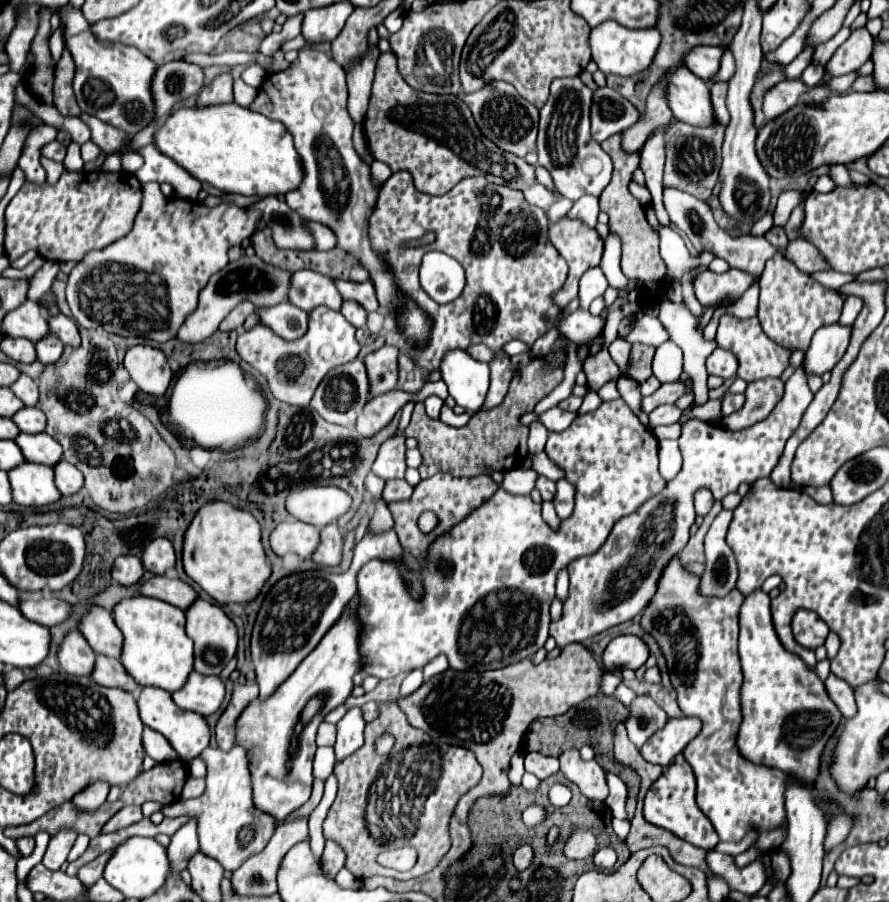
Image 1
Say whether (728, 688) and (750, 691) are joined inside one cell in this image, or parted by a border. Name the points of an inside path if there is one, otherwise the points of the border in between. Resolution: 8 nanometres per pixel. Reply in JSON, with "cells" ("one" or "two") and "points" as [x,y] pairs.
{"cells":"two","points":[[738,635],[738,658],[740,659],[740,666],[742,669],[742,685],[740,690],[742,719],[735,739],[735,744]]}

